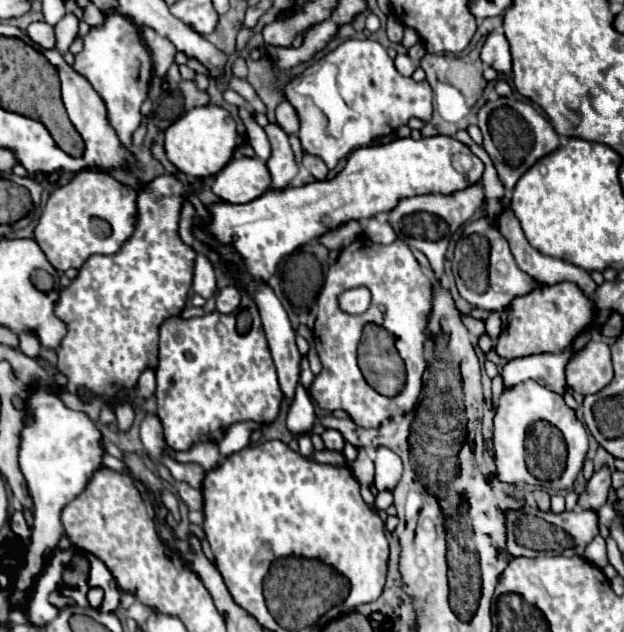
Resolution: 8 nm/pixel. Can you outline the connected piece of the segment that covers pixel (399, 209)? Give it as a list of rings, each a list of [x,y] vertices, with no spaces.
[[[474,183],[462,191],[454,191],[454,195],[418,195],[402,199],[392,211],[390,211],[390,225],[396,231],[396,235],[406,241],[410,247],[422,251],[434,271],[434,279],[440,279],[444,273],[444,253],[448,249],[452,233],[466,223],[476,209],[480,209],[484,203],[484,189],[482,183]]]

